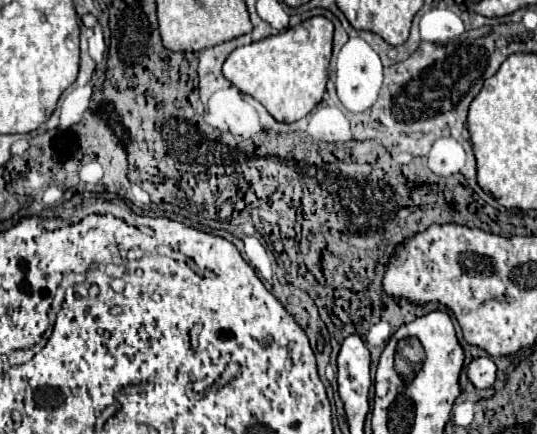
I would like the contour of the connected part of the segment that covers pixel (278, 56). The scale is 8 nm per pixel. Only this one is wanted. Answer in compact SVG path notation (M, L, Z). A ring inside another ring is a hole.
M313 16L295 28L235 48L223 64L223 74L243 94L259 100L275 120L289 124L307 116L323 100L331 42L331 20L325 16Z

